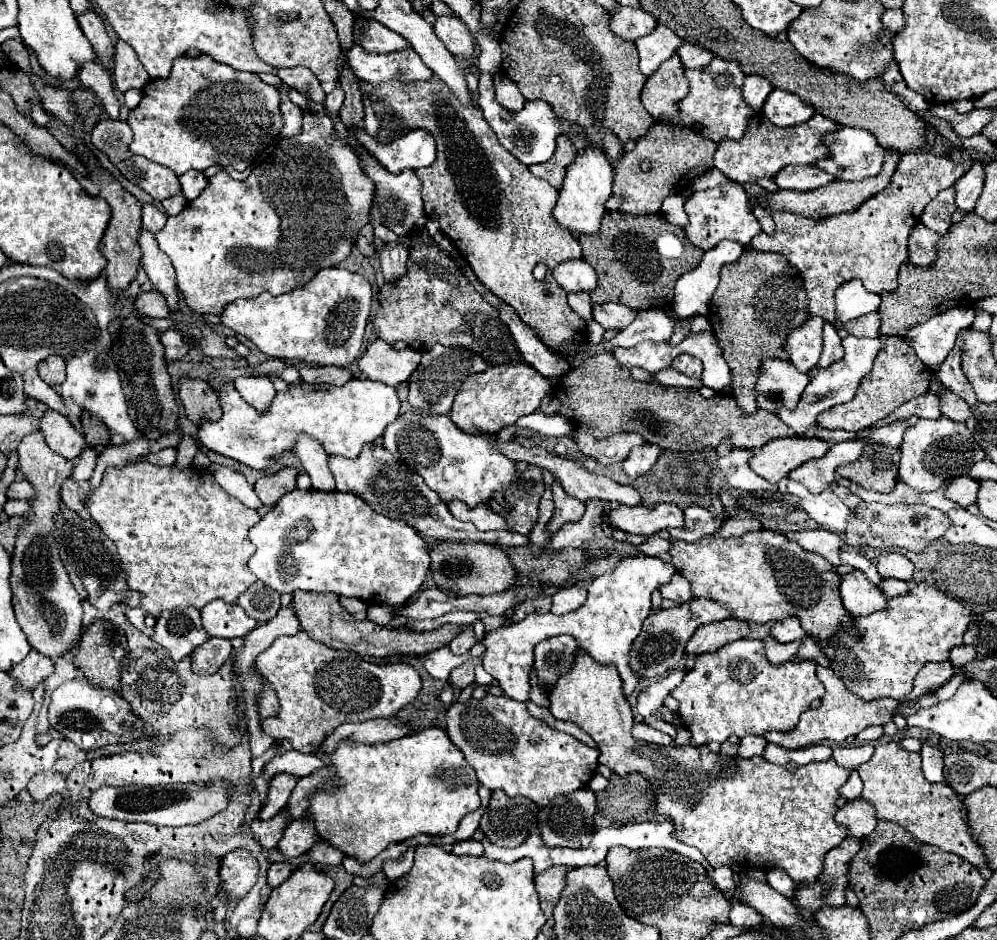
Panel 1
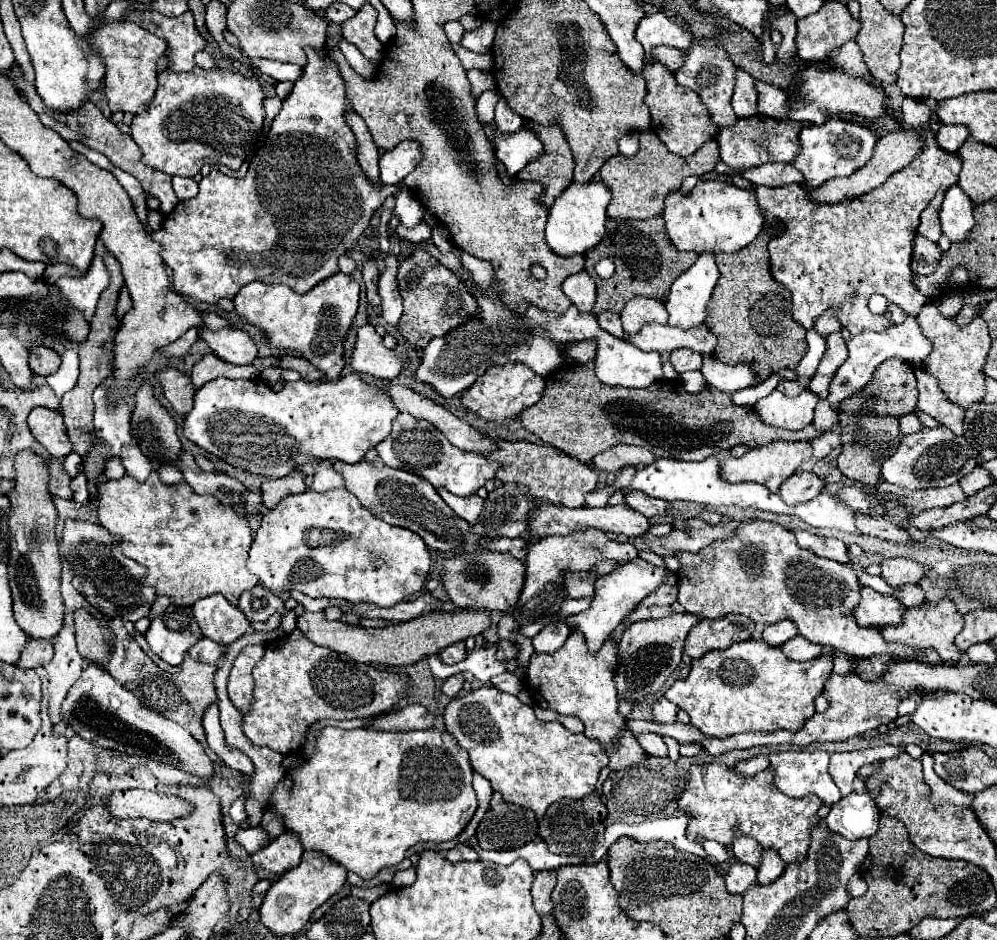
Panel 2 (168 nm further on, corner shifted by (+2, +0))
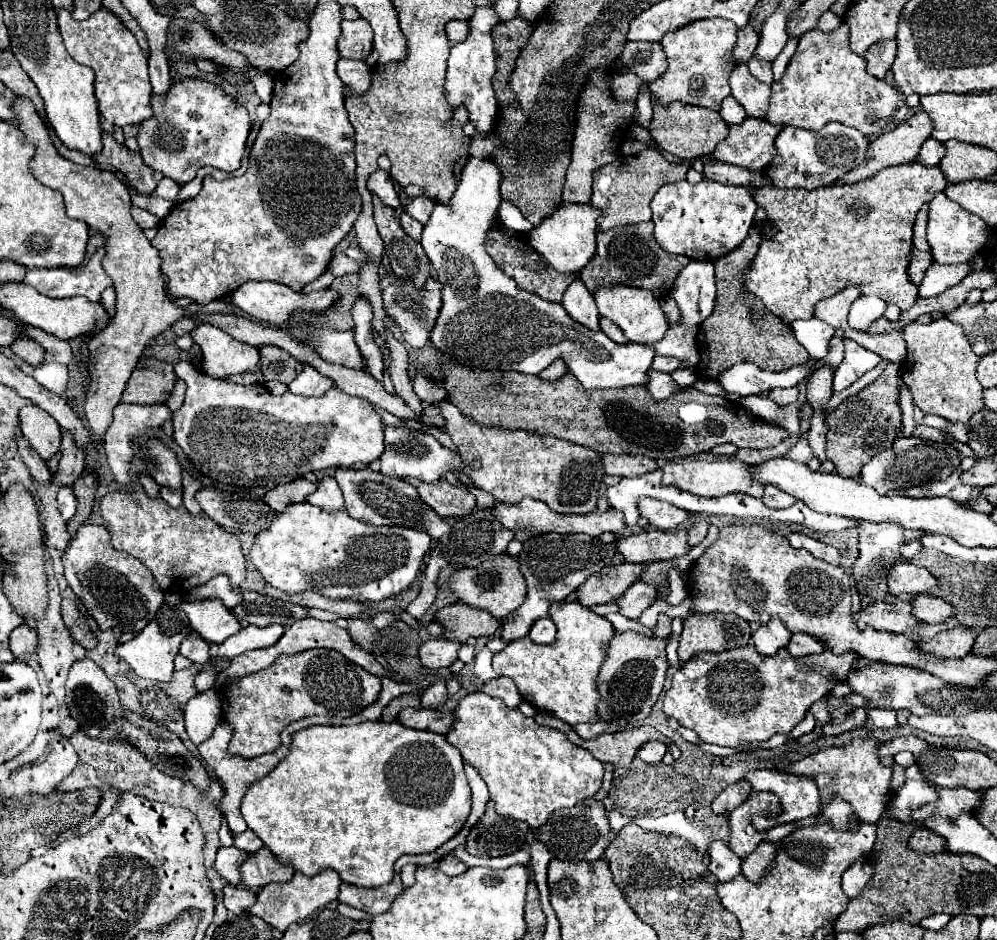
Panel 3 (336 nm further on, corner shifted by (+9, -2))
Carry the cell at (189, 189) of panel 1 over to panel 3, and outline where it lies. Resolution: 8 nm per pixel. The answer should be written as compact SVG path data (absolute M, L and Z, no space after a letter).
M163 177L163 179L159 181L157 189L155 189L155 195L163 197L163 199L167 199L167 201L171 201L171 203L175 203L179 191L181 191L181 185L177 185L177 183L175 183L173 179L169 179L169 177Z

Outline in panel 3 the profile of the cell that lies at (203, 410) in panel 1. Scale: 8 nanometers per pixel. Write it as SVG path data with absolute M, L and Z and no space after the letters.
M143 357L131 373L121 401L137 405L167 403L167 397L173 391L175 381L177 375L173 371L173 365L153 357Z

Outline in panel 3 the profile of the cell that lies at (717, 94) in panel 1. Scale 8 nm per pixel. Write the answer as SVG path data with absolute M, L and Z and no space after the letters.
M703 19L689 23L685 29L667 33L661 39L663 51L667 55L667 71L653 83L649 83L651 97L659 103L683 101L689 105L707 107L713 111L721 109L721 101L729 95L729 75L735 69L735 59L731 49L737 39L735 23L727 19Z

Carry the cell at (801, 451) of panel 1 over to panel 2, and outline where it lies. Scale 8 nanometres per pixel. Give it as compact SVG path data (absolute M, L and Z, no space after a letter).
M774 441L768 443L764 447L754 447L750 449L746 455L734 459L734 457L722 457L720 459L720 477L728 483L744 483L744 481L752 481L752 483L760 483L766 485L772 493L778 491L778 487L790 477L794 475L794 471L800 467L802 461L812 457L812 447L806 441L798 441L798 443L786 443L786 441Z

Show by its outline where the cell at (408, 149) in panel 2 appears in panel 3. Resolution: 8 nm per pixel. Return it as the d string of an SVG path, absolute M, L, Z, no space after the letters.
M377 169L375 173L371 173L369 181L367 181L367 189L371 193L375 193L385 205L389 207L399 207L399 197L397 197L397 191L395 191L395 183L389 181L389 173L385 173L383 169Z

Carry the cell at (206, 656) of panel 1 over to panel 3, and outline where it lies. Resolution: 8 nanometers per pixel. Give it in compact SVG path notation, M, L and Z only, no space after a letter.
M197 633L193 635L187 635L187 639L181 643L181 649L179 653L187 659L191 659L195 665L201 665L201 667L207 667L209 663L209 645L205 639L201 639Z

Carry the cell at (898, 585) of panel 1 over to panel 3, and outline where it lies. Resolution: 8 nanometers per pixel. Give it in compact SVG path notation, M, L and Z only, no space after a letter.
M915 595L911 599L911 607L913 607L911 613L925 623L941 623L953 615L953 607L945 603L941 597L933 595Z

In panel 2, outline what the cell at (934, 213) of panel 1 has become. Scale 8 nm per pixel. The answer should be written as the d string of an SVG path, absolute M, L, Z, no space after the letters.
M938 191L934 195L934 199L928 203L928 207L922 211L920 215L920 227L918 227L918 233L930 241L938 241L940 239L940 223L938 223L938 213L940 213L940 205L942 205L942 199L944 199L944 191Z

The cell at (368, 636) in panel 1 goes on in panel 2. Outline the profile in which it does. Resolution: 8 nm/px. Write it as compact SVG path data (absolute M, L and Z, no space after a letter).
M304 611L304 615L298 617L298 629L312 643L344 653L358 663L374 663L374 665L412 665L424 655L440 653L444 647L456 641L466 641L468 637L476 637L484 633L490 625L492 625L490 615L474 613L474 611L426 613L424 617L416 617L408 623L388 625L384 629L364 629L358 625L346 625L342 621L326 621L322 611L318 613Z

